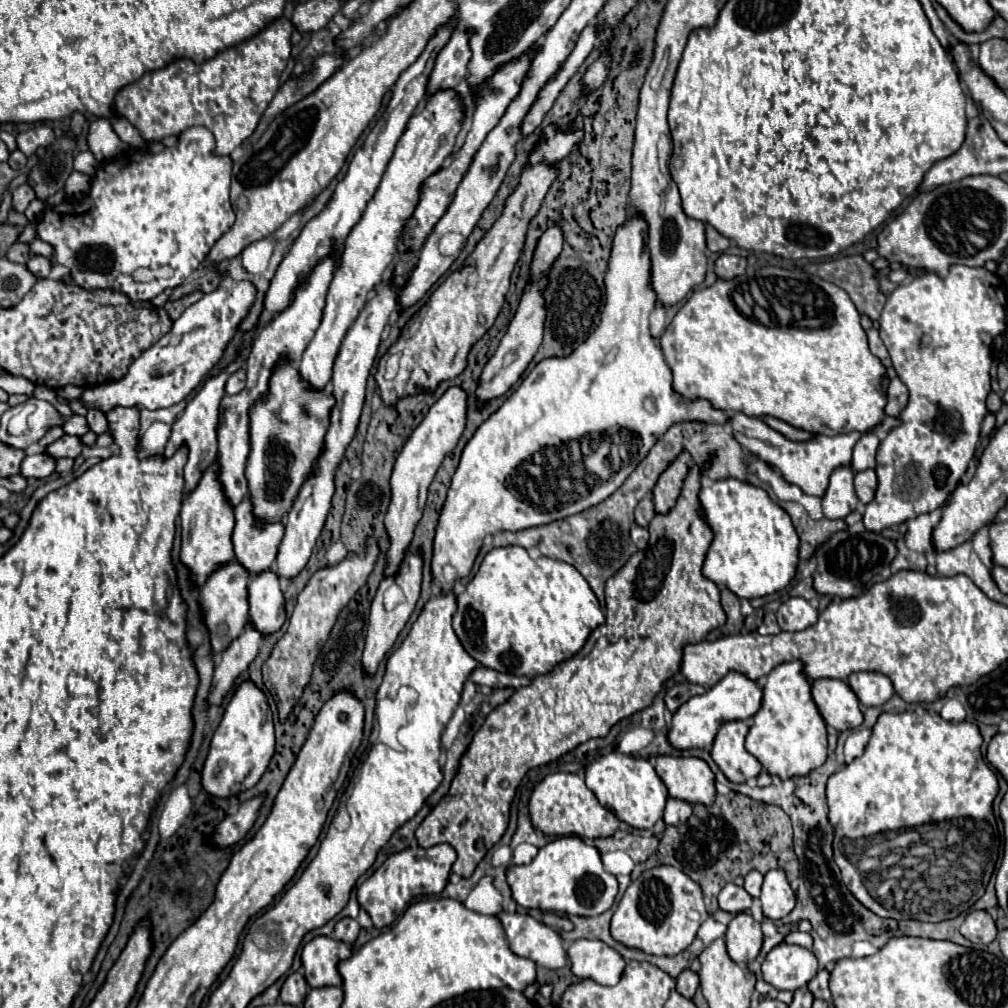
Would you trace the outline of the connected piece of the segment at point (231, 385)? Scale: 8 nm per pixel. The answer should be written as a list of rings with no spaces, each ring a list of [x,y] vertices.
[[[239,369],[233,375],[229,375],[227,385],[225,385],[225,393],[235,395],[235,393],[239,393],[243,389],[245,389],[245,369]]]

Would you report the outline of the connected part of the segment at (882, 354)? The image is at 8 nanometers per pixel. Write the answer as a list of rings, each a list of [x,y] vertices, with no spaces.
[[[871,327],[871,329],[867,331],[867,337],[869,337],[869,349],[871,349],[871,353],[873,353],[875,357],[879,357],[881,363],[883,363],[887,369],[891,369],[891,359],[889,359],[889,353],[887,353],[887,349],[885,349],[881,337],[879,337],[879,331]]]

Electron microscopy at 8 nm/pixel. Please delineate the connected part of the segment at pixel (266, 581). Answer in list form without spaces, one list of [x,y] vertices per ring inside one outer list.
[[[271,569],[249,579],[249,621],[263,635],[285,623],[285,597],[279,583],[281,577]]]

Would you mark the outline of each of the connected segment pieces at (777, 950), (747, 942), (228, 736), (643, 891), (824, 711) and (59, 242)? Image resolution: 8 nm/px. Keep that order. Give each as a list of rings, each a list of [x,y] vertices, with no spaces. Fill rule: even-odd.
[[[779,943],[767,953],[761,969],[763,979],[775,989],[795,991],[805,987],[815,977],[817,957],[805,947]]]
[[[739,913],[727,925],[725,943],[727,943],[727,953],[735,963],[749,963],[757,959],[763,945],[761,925],[749,913]]]
[[[243,681],[225,707],[223,719],[211,739],[211,749],[203,769],[203,787],[215,797],[229,797],[239,791],[251,789],[265,773],[275,753],[275,729],[271,715],[263,713],[265,693],[253,683]]]
[[[657,865],[643,871],[625,891],[619,909],[613,913],[613,937],[651,955],[677,955],[691,945],[701,923],[709,917],[701,885],[681,869]]]
[[[815,679],[811,685],[813,701],[825,723],[837,731],[855,729],[863,723],[863,711],[853,689],[839,679]]]
[[[189,127],[171,149],[167,147],[161,153],[131,151],[125,157],[99,165],[91,179],[89,209],[85,207],[85,213],[63,213],[61,205],[47,207],[37,223],[37,237],[53,247],[55,263],[67,267],[71,281],[79,287],[89,291],[111,289],[125,293],[133,301],[153,301],[159,293],[179,287],[209,255],[215,241],[235,223],[235,211],[229,199],[231,167],[233,159],[229,155],[223,157],[215,153],[215,139],[207,127]],[[137,267],[169,267],[173,275],[135,283],[131,273]]]

